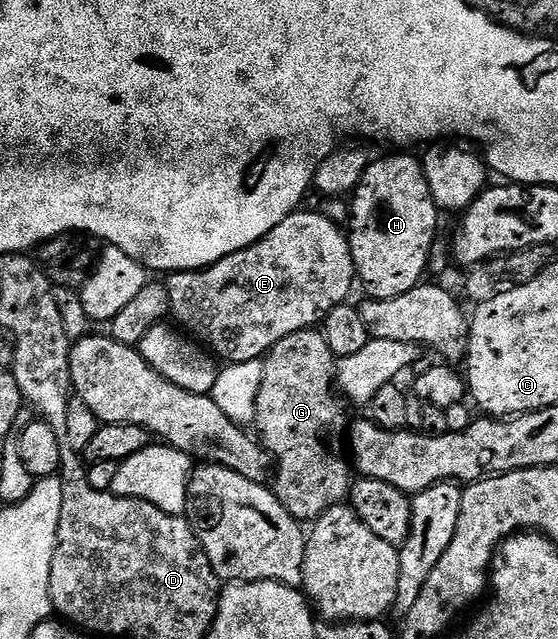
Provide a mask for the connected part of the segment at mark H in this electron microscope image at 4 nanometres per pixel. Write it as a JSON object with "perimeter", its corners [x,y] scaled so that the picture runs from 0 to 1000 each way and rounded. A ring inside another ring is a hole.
{"perimeter":[[[695,239],[690,249],[668,247],[661,254],[656,271],[649,277],[649,283],[638,291],[638,297],[627,311],[627,335],[620,344],[620,366],[624,369],[624,382],[627,383],[627,396],[631,407],[638,416],[640,438],[661,457],[658,459],[668,468],[704,468],[706,465],[720,465],[728,459],[735,459],[735,452],[751,449],[756,438],[762,435],[760,423],[765,426],[771,418],[771,407],[774,404],[774,390],[783,385],[785,374],[781,374],[781,354],[789,349],[792,341],[790,332],[785,329],[778,308],[771,302],[771,290],[763,283],[763,271],[760,269],[760,257],[751,247],[746,249],[738,239]]]}

